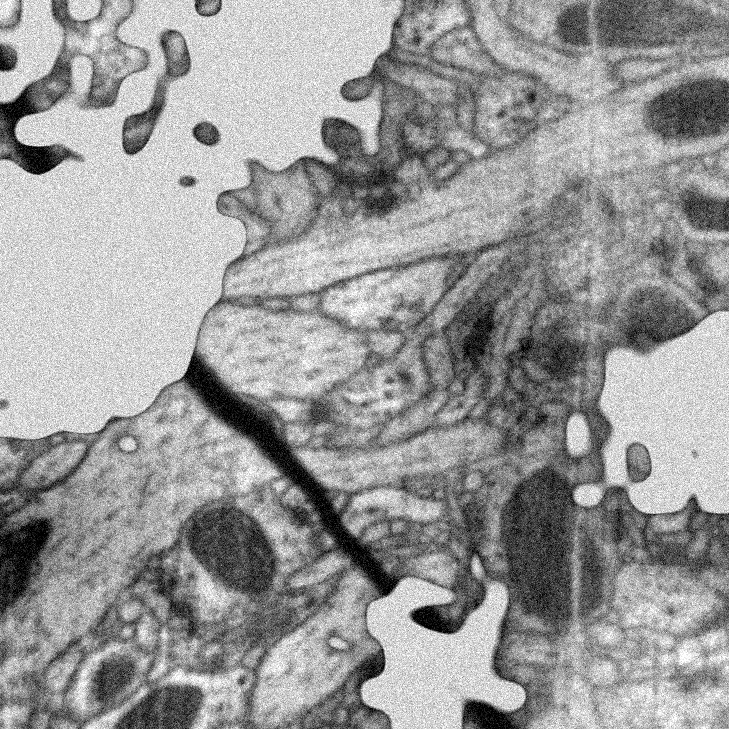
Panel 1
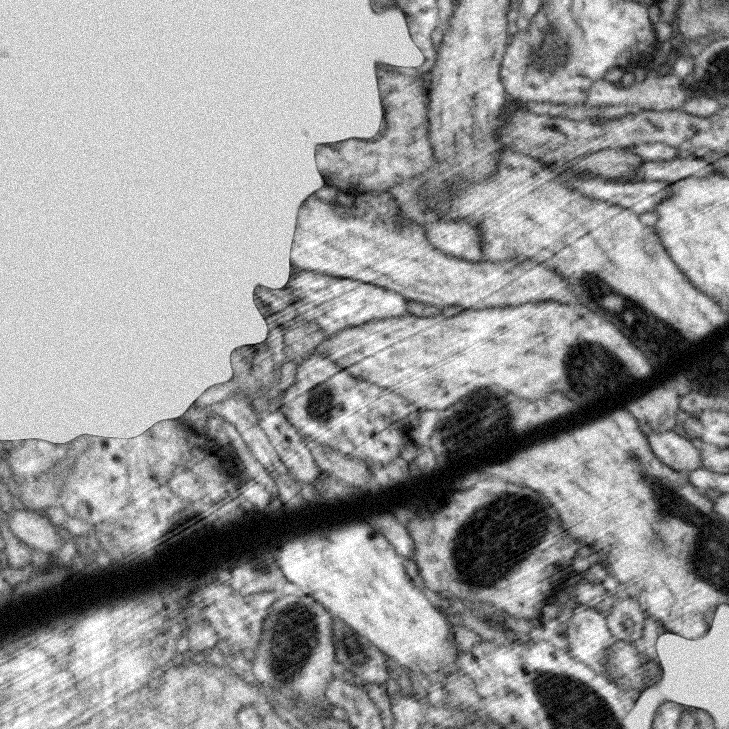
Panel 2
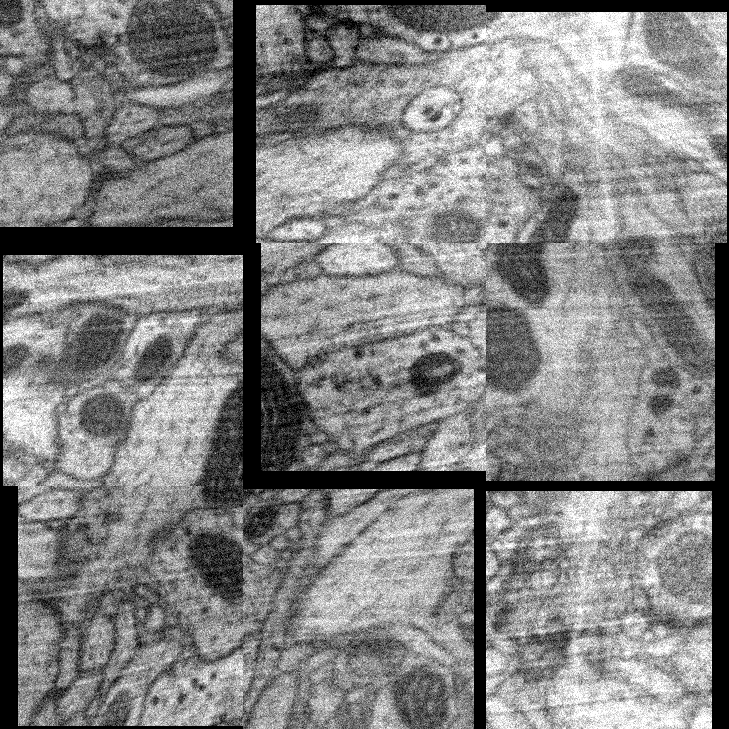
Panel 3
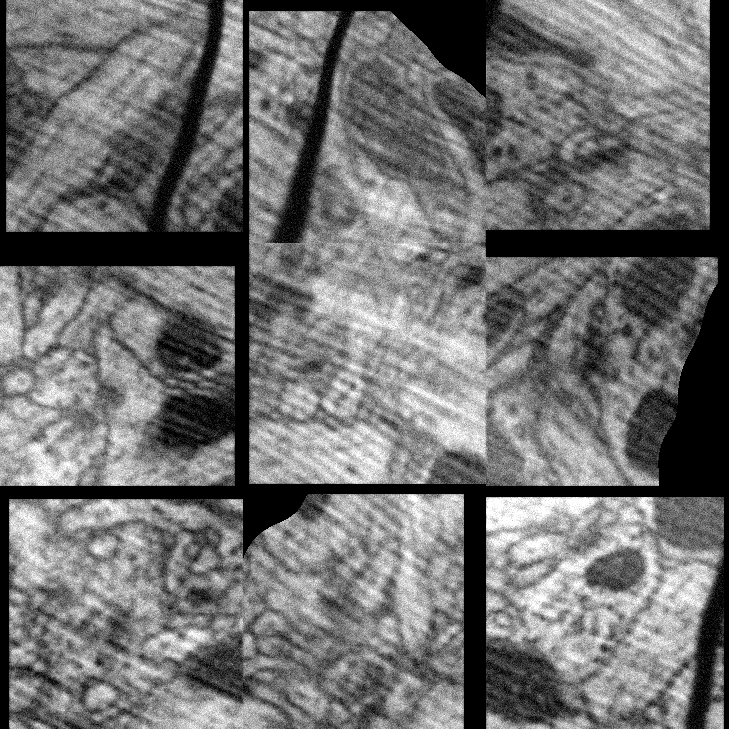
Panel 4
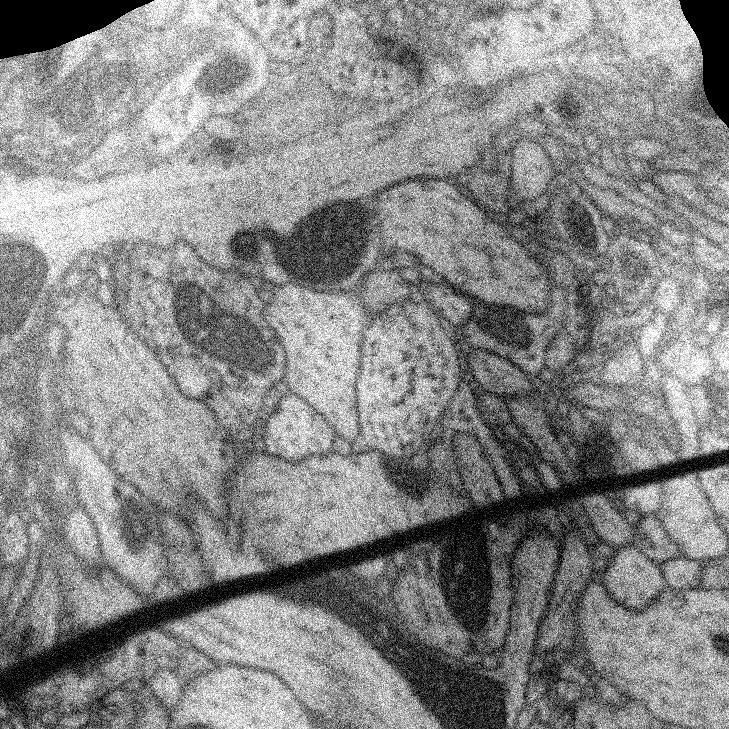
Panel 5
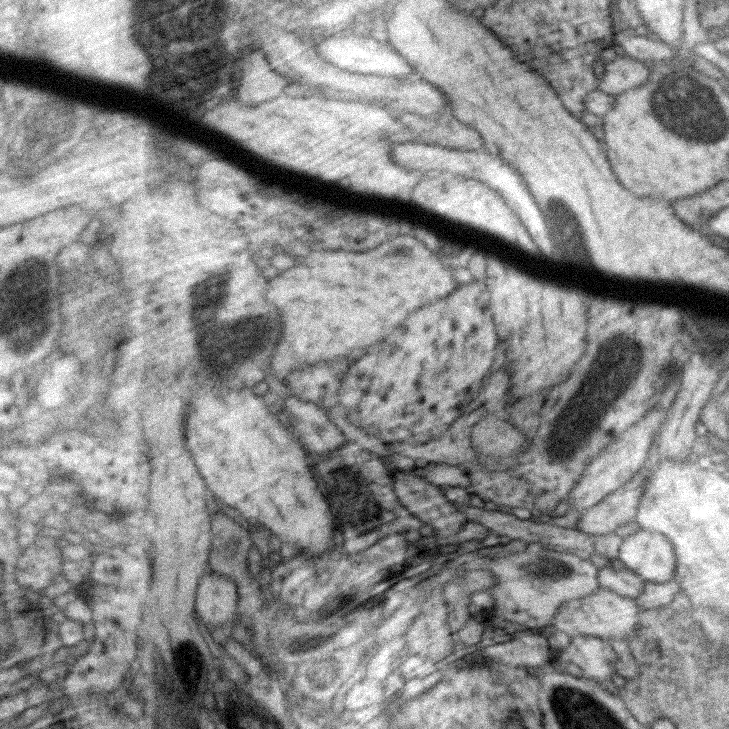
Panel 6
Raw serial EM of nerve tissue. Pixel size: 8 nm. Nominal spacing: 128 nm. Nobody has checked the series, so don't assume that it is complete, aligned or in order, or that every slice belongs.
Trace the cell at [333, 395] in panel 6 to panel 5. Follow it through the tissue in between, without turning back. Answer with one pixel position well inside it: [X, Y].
[384, 288]

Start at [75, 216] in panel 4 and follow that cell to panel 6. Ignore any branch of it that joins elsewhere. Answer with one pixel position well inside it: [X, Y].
[673, 137]

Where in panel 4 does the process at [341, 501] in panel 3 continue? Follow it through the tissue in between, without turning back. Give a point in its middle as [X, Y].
[541, 546]

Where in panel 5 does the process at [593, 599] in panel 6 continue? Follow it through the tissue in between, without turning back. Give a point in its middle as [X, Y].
[687, 514]

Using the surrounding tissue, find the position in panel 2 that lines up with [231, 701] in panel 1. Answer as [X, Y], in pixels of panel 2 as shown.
[498, 684]

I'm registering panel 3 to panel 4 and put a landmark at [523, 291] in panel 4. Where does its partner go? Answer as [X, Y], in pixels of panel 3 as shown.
[345, 103]

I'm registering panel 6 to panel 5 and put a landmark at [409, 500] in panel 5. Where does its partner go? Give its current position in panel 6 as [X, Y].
[519, 330]

